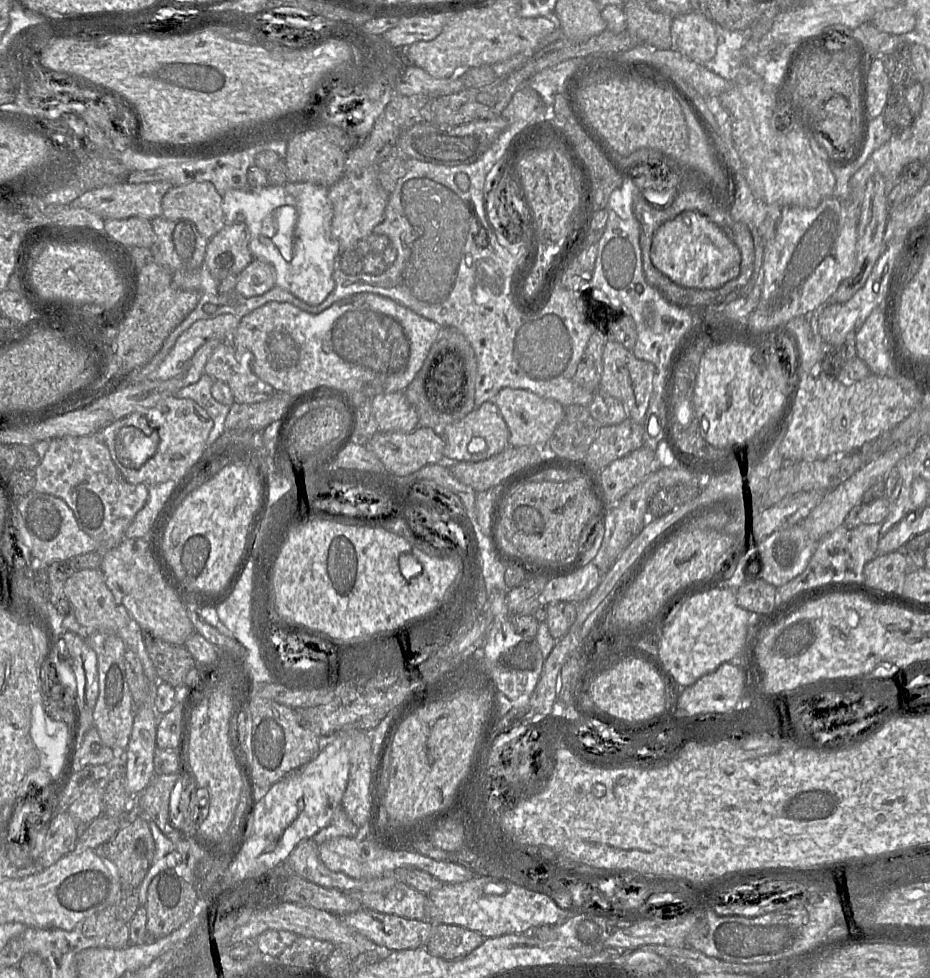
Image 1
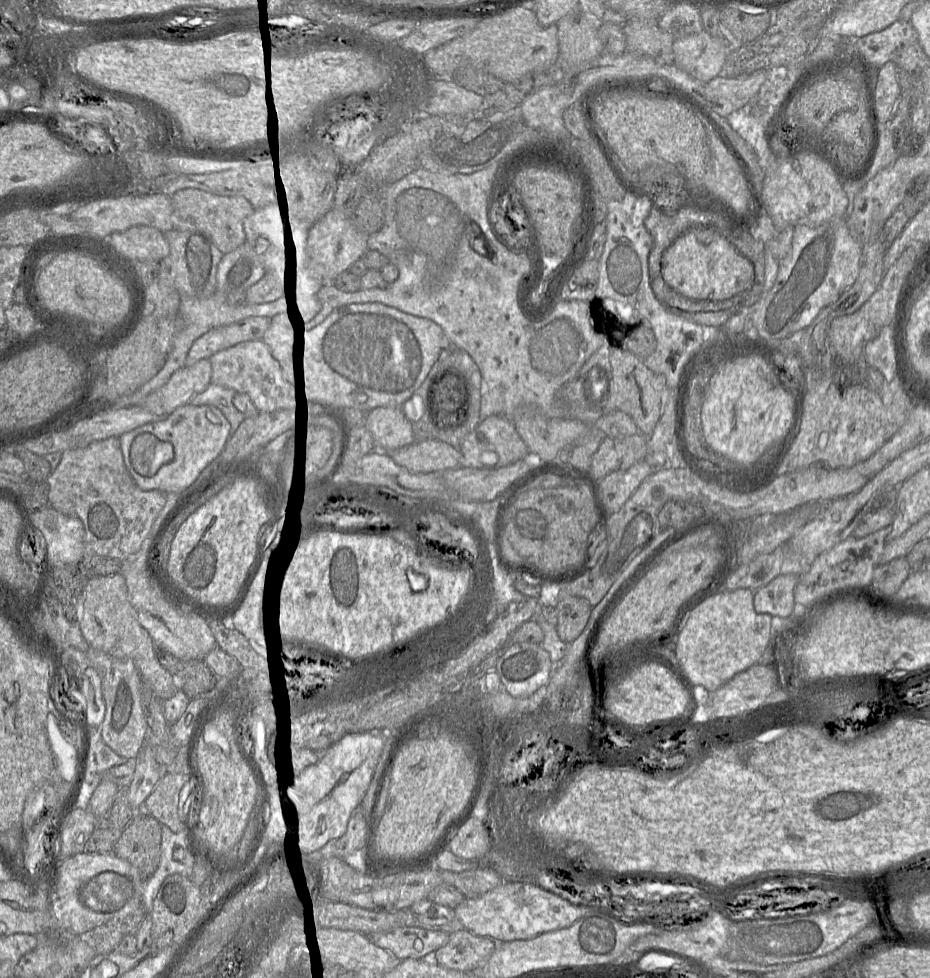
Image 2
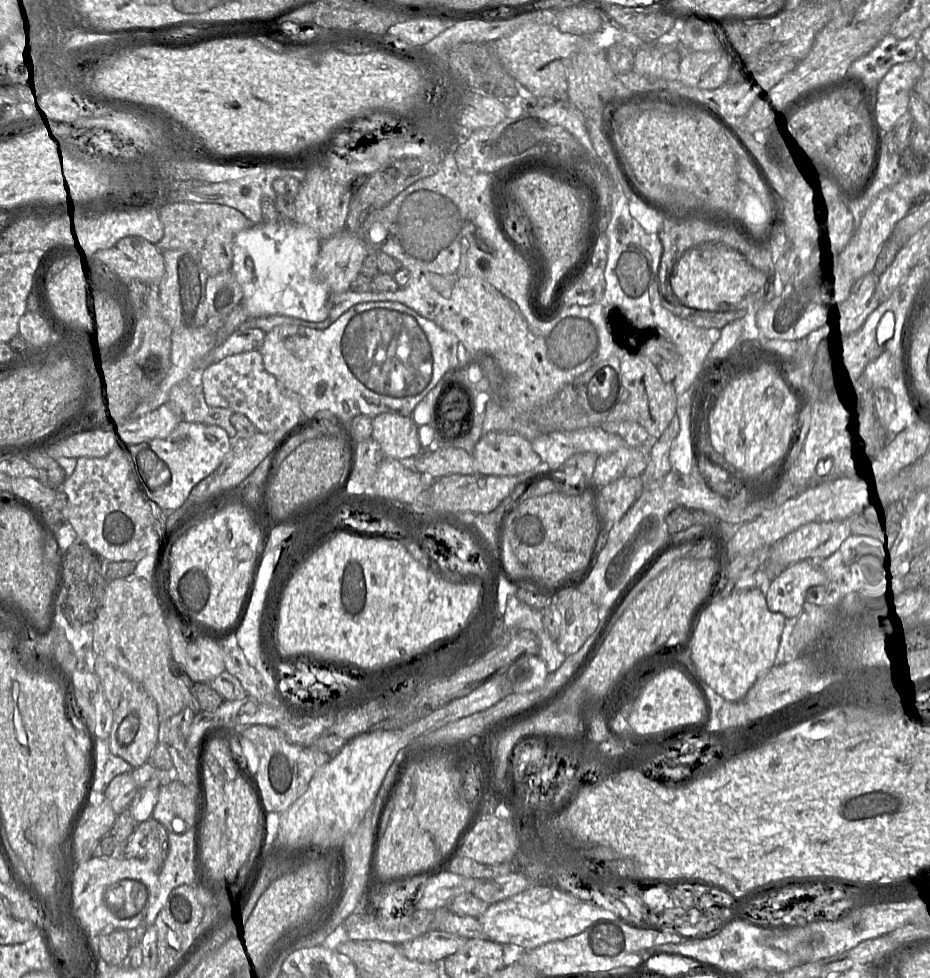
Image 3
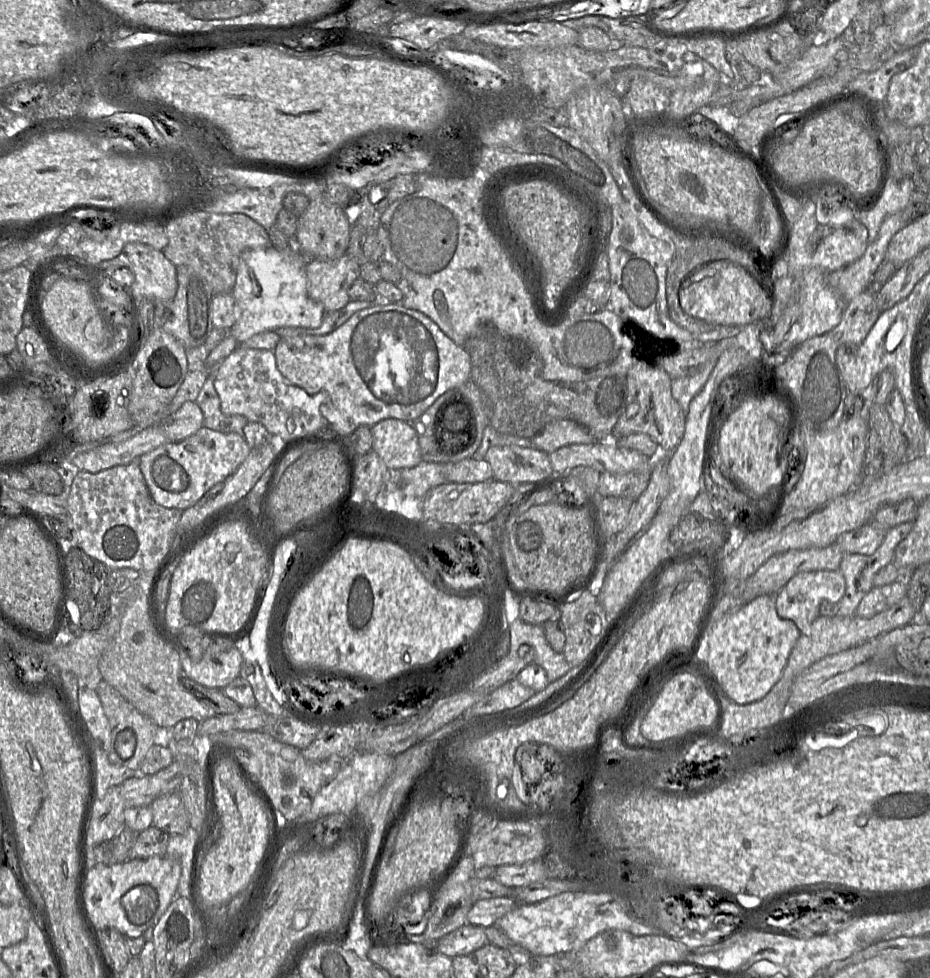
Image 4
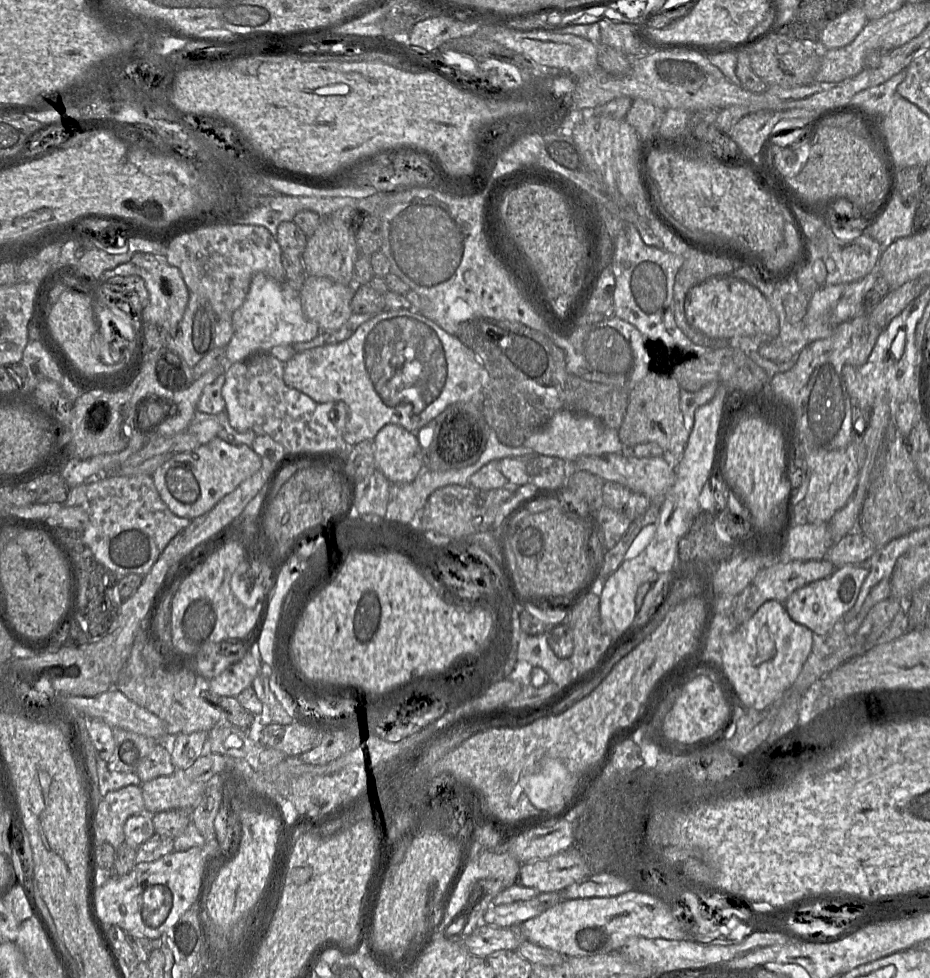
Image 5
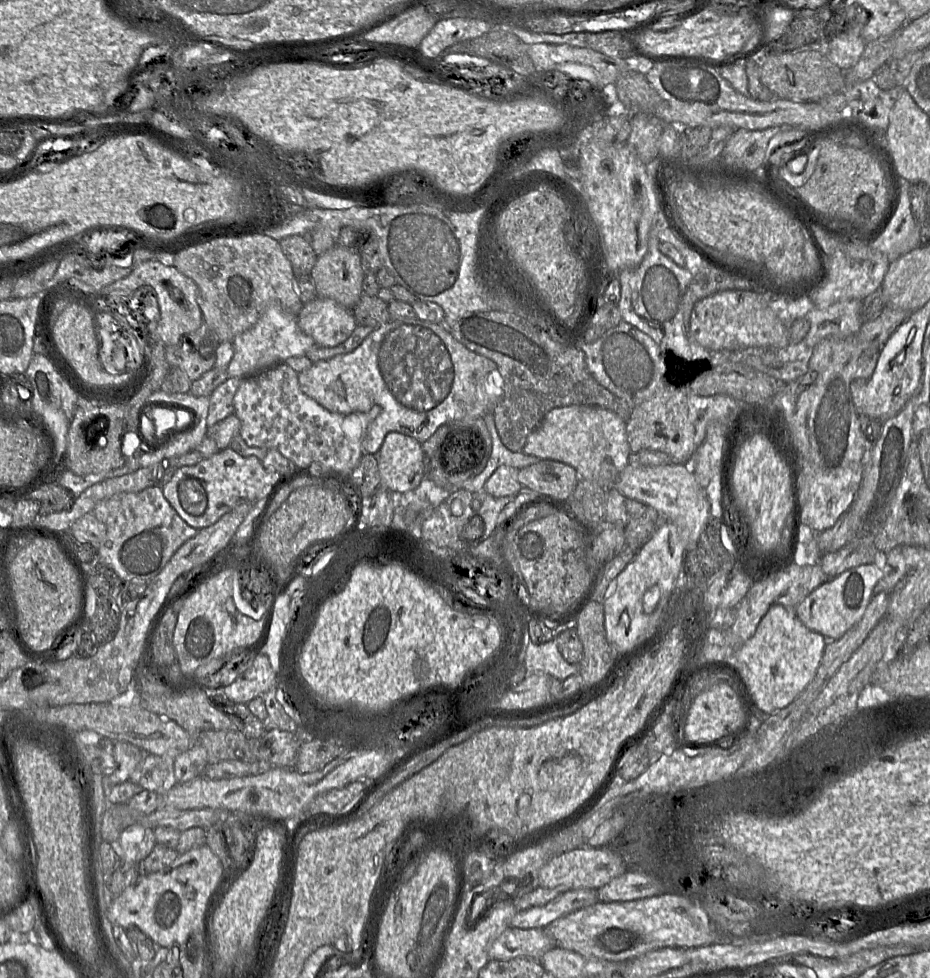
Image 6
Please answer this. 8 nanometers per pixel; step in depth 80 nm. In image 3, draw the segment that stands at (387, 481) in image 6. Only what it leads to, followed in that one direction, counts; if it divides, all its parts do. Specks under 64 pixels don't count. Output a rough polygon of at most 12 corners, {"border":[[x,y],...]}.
{"border":[[379,414],[372,431],[387,458],[422,452],[409,416]]}

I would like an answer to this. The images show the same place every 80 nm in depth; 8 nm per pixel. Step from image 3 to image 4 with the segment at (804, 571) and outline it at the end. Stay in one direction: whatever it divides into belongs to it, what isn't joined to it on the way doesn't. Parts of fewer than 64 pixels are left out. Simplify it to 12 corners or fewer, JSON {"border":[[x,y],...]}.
{"border":[[840,570],[802,572],[774,596],[778,615],[808,631],[823,601],[846,590]]}

